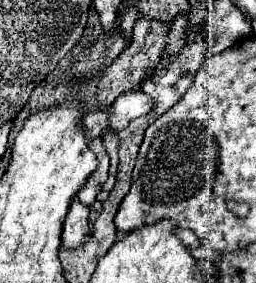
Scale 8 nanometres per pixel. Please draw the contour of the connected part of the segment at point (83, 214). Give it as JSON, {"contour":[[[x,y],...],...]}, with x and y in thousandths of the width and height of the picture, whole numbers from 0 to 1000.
{"contour":[[[289,710],[273,724],[266,767],[250,774],[250,823],[242,823],[242,873],[258,887],[281,887],[344,852],[352,837],[344,753],[352,739],[336,724],[313,724],[313,710]]]}

